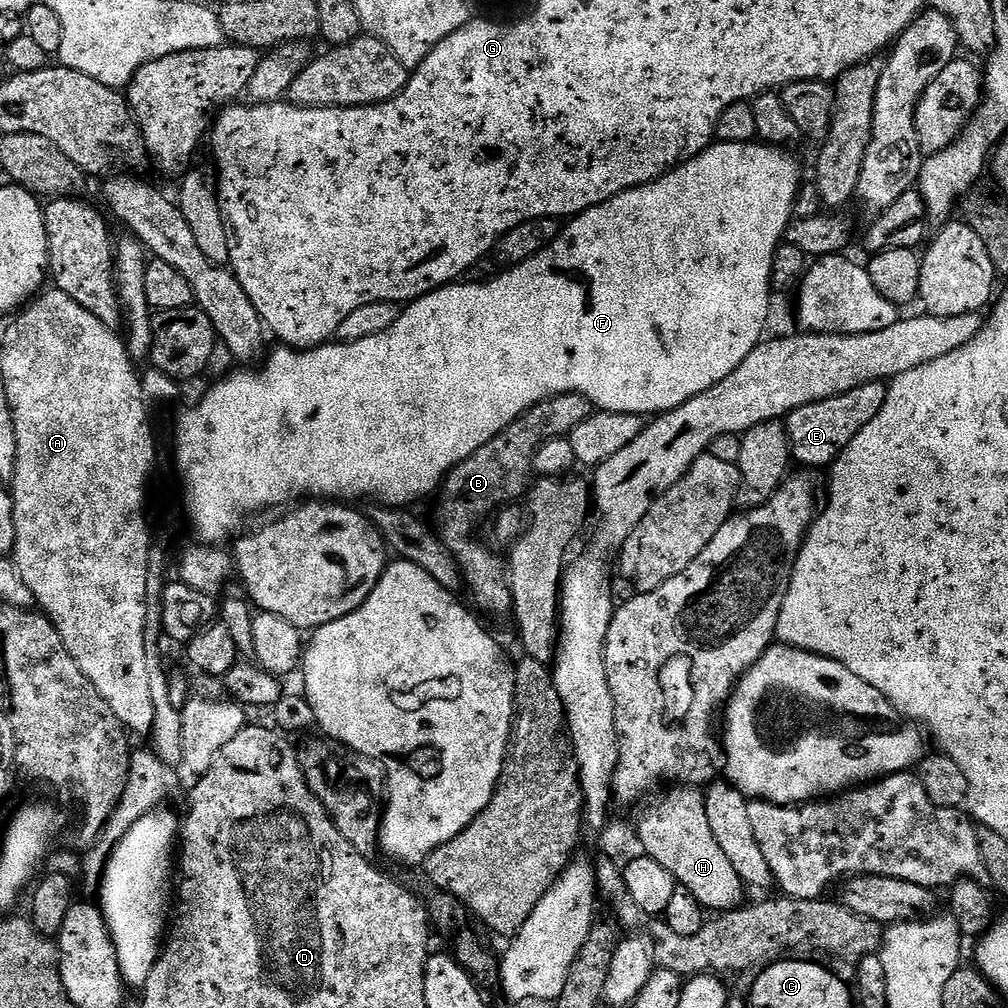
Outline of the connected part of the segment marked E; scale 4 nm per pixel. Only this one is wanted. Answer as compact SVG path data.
M875 380L869 384L858 386L844 396L826 398L822 402L814 402L794 410L786 418L788 429L788 445L792 448L792 459L797 465L805 464L808 468L827 469L833 460L837 460L840 452L853 438L882 410L882 402L888 397L888 384Z

